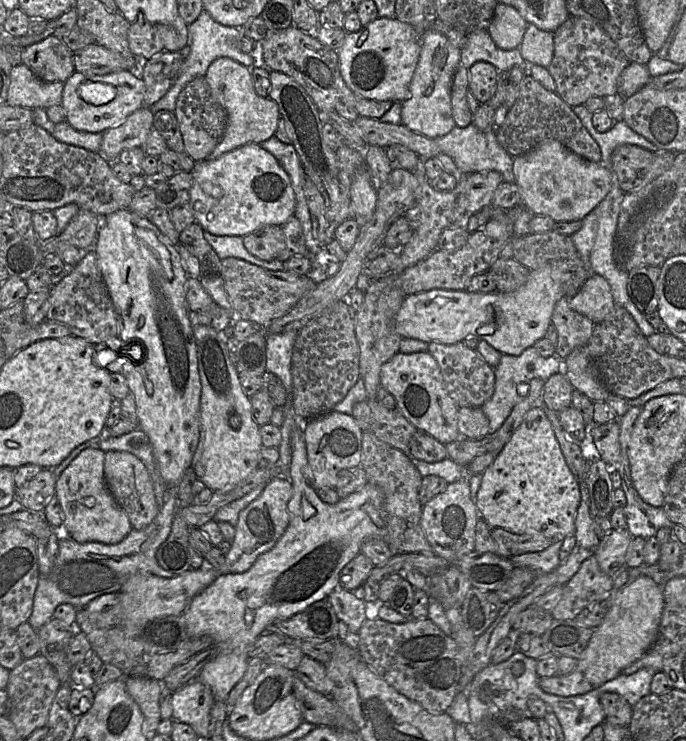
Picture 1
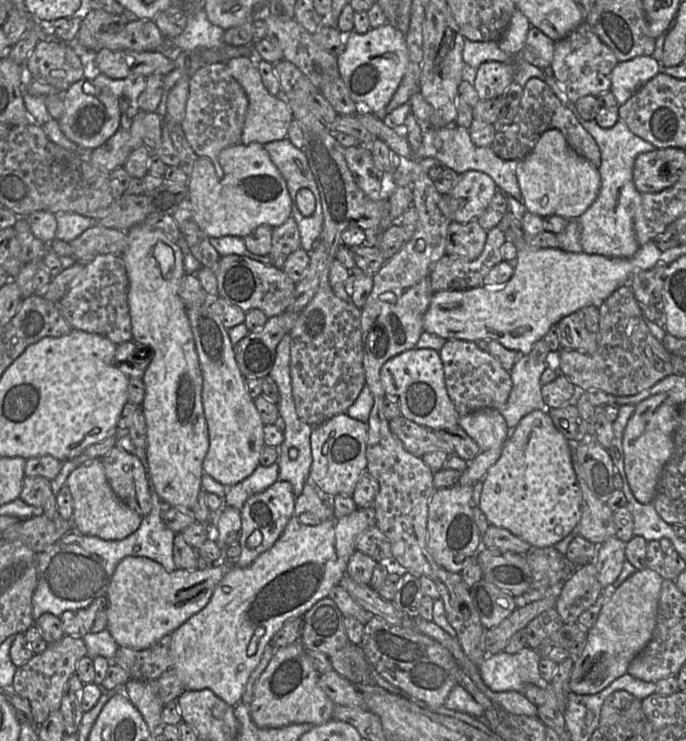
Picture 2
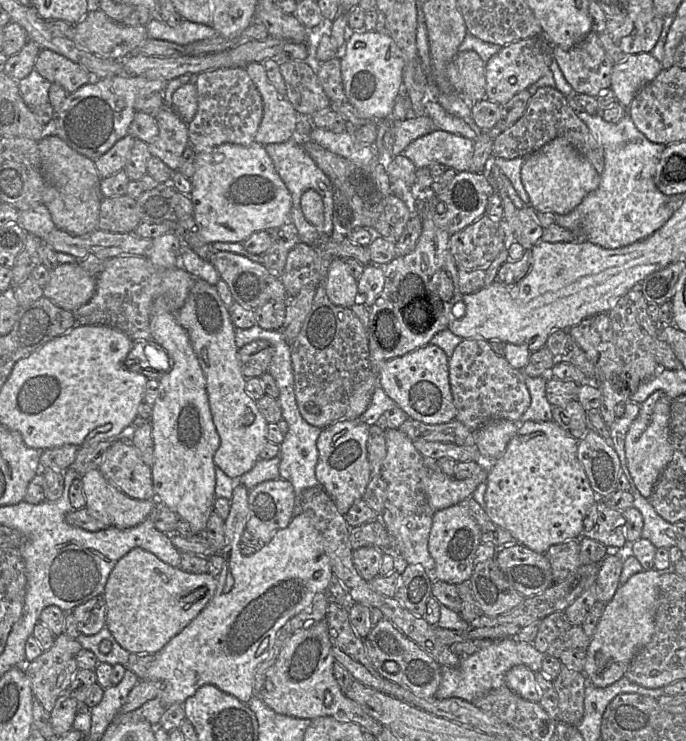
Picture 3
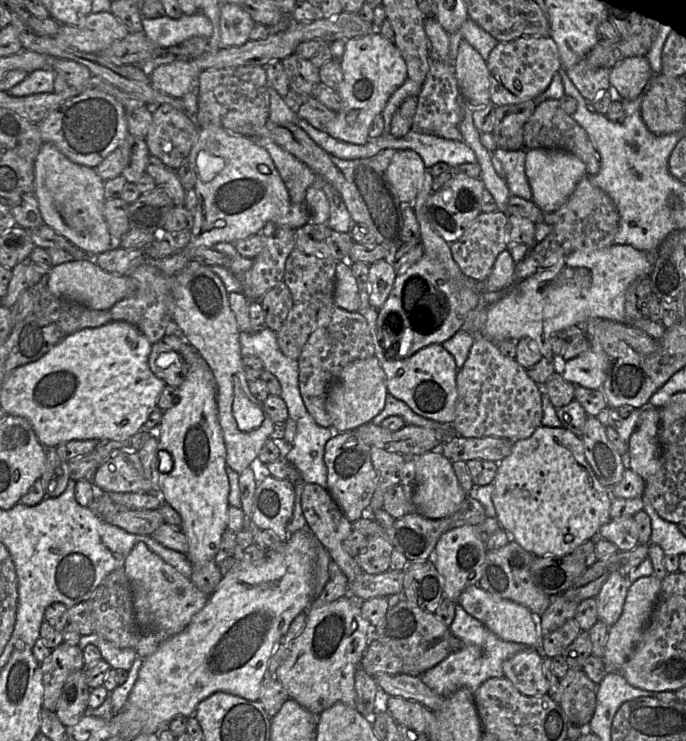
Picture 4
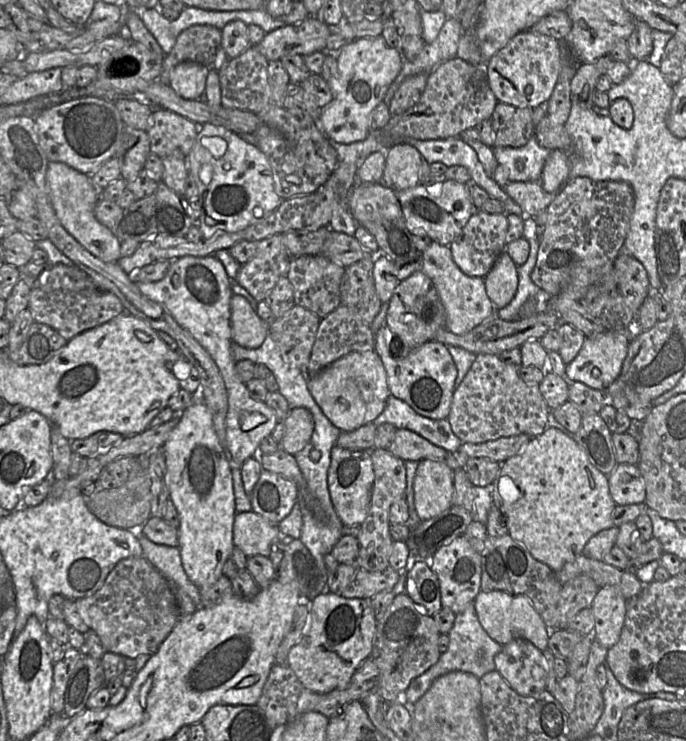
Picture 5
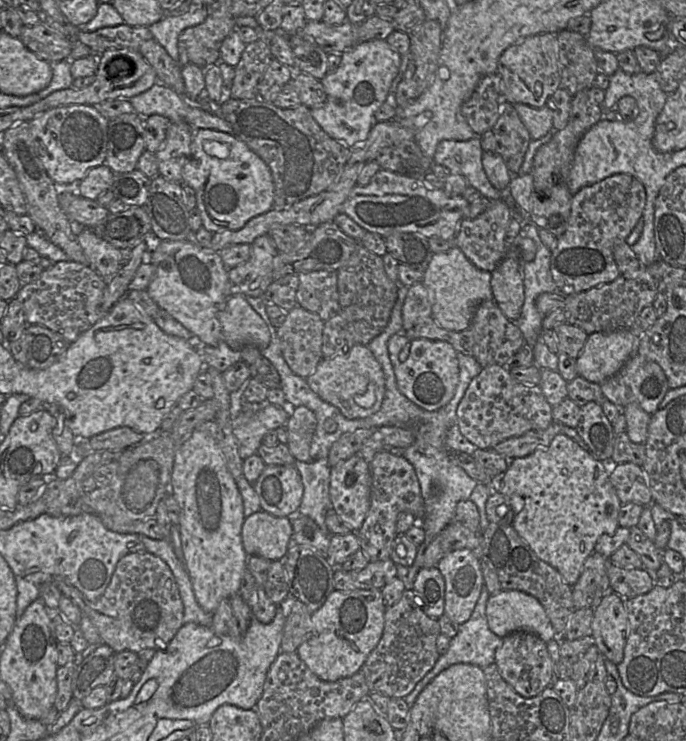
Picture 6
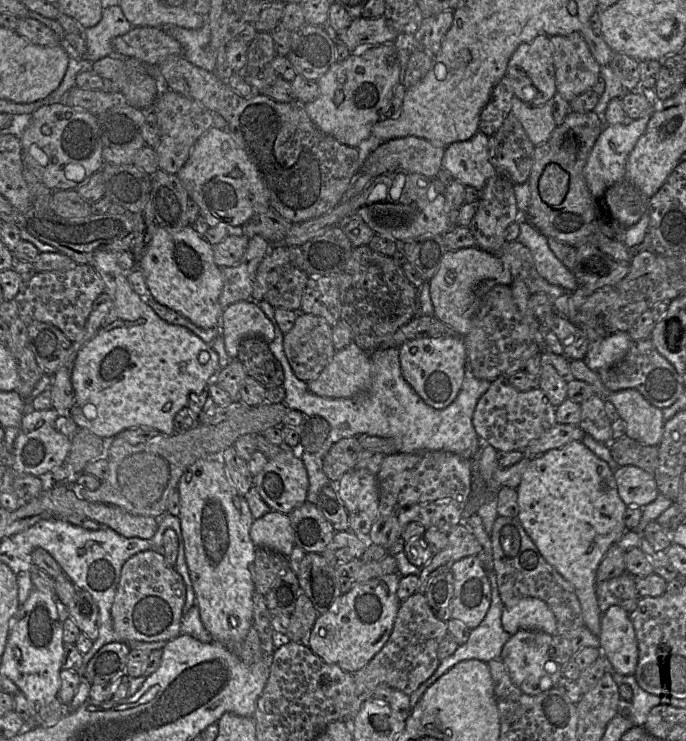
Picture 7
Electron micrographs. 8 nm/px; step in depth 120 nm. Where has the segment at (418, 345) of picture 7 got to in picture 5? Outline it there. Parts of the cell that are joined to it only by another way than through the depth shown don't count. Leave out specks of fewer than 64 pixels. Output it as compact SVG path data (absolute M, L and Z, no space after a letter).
M387 326L381 327L375 334L374 347L387 373L389 395L404 401L421 416L434 420L448 418L457 369L447 345L431 340L411 349L404 357L394 358L389 352L393 335Z

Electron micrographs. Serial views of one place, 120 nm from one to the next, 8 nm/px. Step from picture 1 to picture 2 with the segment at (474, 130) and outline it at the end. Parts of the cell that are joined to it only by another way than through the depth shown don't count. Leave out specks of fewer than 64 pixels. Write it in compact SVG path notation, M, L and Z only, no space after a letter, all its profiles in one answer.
M453 124L442 128L423 128L421 146L416 153L413 153L412 157L414 159L436 158L443 167L451 168L458 174L463 174L469 170L481 171L493 179L498 190L513 196L520 202L523 200L516 176L516 169L520 160L504 160L498 157L491 147L476 146L471 140L469 129L464 127Z

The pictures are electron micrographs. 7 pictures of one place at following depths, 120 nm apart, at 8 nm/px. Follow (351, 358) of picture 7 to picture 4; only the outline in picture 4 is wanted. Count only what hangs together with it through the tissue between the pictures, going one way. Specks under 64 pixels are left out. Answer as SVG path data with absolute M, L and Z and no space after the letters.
M376 356L346 365L330 385L326 395L325 407L334 431L339 433L353 431L371 422L384 408L387 392L386 375Z

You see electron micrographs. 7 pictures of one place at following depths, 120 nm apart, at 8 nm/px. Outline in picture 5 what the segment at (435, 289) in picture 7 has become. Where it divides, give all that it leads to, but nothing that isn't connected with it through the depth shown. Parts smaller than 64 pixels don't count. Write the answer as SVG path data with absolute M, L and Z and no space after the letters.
M433 241L423 252L422 268L433 282L444 306L445 328L453 334L463 335L495 314L495 308L486 293L484 278L463 273L453 260L449 246Z

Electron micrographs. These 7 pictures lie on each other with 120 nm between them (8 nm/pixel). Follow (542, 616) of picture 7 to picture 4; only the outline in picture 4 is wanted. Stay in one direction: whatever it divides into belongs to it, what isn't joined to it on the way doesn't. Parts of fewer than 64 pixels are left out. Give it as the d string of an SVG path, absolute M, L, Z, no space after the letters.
M478 585L466 588L460 594L457 604L461 605L469 615L484 624L500 639L522 644L525 648L542 648L543 635L539 623L540 617L536 617L525 606L493 595Z

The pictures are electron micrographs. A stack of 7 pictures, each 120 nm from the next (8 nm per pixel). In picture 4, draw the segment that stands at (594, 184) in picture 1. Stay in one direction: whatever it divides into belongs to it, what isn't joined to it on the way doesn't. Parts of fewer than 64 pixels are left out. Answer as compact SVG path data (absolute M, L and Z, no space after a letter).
M530 149L526 153L525 175L532 191L532 201L544 213L553 213L569 199L577 183L587 176L587 171L581 159L565 150Z

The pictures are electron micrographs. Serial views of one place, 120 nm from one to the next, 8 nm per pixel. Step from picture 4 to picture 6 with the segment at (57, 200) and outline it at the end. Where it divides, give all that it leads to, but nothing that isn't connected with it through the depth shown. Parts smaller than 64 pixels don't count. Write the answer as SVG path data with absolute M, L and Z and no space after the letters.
M71 222L71 229L89 260L89 266L103 278L107 285L121 268L121 250L78 222Z

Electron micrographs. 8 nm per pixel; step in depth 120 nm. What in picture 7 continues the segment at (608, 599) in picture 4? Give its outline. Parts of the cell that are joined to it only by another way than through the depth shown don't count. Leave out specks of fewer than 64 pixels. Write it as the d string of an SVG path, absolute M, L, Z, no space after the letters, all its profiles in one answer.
M618 605L610 606L601 616L599 648L614 670L621 675L633 675L639 649L629 613Z

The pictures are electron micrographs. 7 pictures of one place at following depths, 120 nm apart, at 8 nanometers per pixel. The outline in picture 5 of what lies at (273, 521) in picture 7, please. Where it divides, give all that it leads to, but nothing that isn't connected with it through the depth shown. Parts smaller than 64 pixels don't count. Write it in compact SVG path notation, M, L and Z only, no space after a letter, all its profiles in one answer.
M252 511L236 513L233 523L234 545L247 557L268 557L274 542L281 541L278 524L272 524Z

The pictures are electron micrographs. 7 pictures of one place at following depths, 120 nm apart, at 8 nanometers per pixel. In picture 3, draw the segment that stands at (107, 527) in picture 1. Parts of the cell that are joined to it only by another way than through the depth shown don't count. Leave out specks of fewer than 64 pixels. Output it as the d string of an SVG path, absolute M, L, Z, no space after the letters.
M99 469L80 478L86 499L85 508L107 526L129 529L144 521L157 499L133 499L108 483Z

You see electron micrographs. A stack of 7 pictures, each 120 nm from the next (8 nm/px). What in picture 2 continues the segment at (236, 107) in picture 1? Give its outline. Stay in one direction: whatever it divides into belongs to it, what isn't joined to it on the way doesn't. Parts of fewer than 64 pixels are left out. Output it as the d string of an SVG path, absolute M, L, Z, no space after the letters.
M234 57L229 59L225 64L233 78L242 86L248 98L248 108L242 130L241 144L248 145L252 142L257 142L264 145L286 138L288 128L293 120L287 100L269 93L262 82L256 64L250 57Z

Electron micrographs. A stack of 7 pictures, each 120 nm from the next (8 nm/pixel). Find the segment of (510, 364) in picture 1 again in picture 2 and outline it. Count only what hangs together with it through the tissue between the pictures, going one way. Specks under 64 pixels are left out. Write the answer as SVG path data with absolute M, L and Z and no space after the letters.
M519 355L509 371L512 389L505 405L499 409L508 428L514 429L519 421L534 410L546 409L541 392L540 377L549 362L537 361L527 355Z

